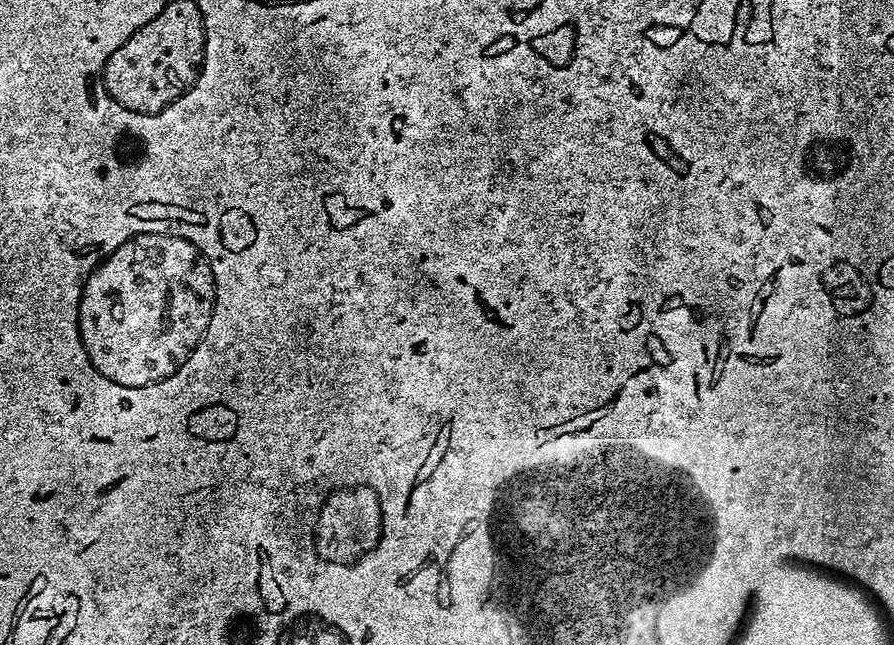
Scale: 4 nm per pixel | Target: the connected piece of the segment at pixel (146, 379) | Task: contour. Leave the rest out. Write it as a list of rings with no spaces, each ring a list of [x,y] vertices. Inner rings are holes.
[[[76,324],[76,344],[88,360],[88,368],[96,372],[96,380],[108,380],[124,392],[144,392],[144,388],[156,388],[156,384],[168,384],[173,374],[180,376],[184,364],[192,360],[198,342],[208,340],[208,328],[212,324]]]

